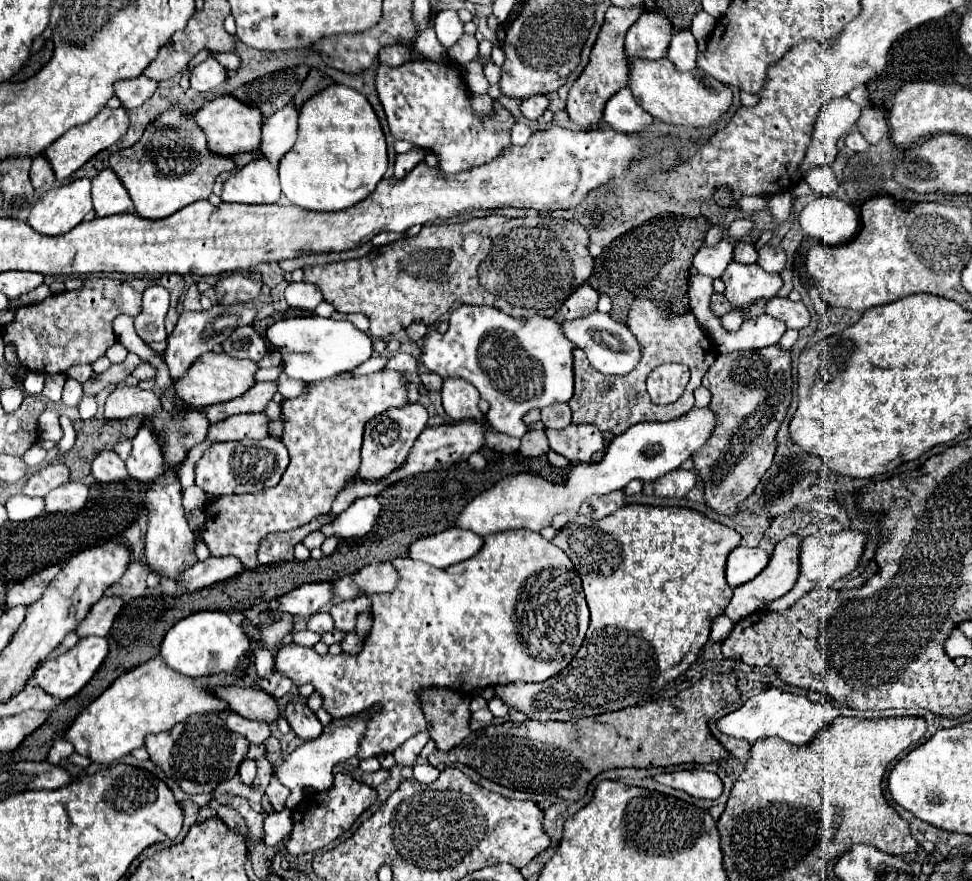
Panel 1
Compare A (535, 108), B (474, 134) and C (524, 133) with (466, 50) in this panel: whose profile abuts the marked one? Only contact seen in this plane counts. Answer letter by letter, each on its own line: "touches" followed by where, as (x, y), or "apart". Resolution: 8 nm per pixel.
A: apart
B: touches (454, 62)
C: apart

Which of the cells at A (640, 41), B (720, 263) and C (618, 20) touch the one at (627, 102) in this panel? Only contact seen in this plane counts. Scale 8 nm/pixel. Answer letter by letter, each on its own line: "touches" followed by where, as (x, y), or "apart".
A: apart
B: apart
C: touches (607, 100)

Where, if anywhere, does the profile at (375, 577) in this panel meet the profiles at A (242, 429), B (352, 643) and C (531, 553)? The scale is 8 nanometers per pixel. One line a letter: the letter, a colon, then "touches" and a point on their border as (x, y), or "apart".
A: apart
B: apart
C: touches (395, 582)

